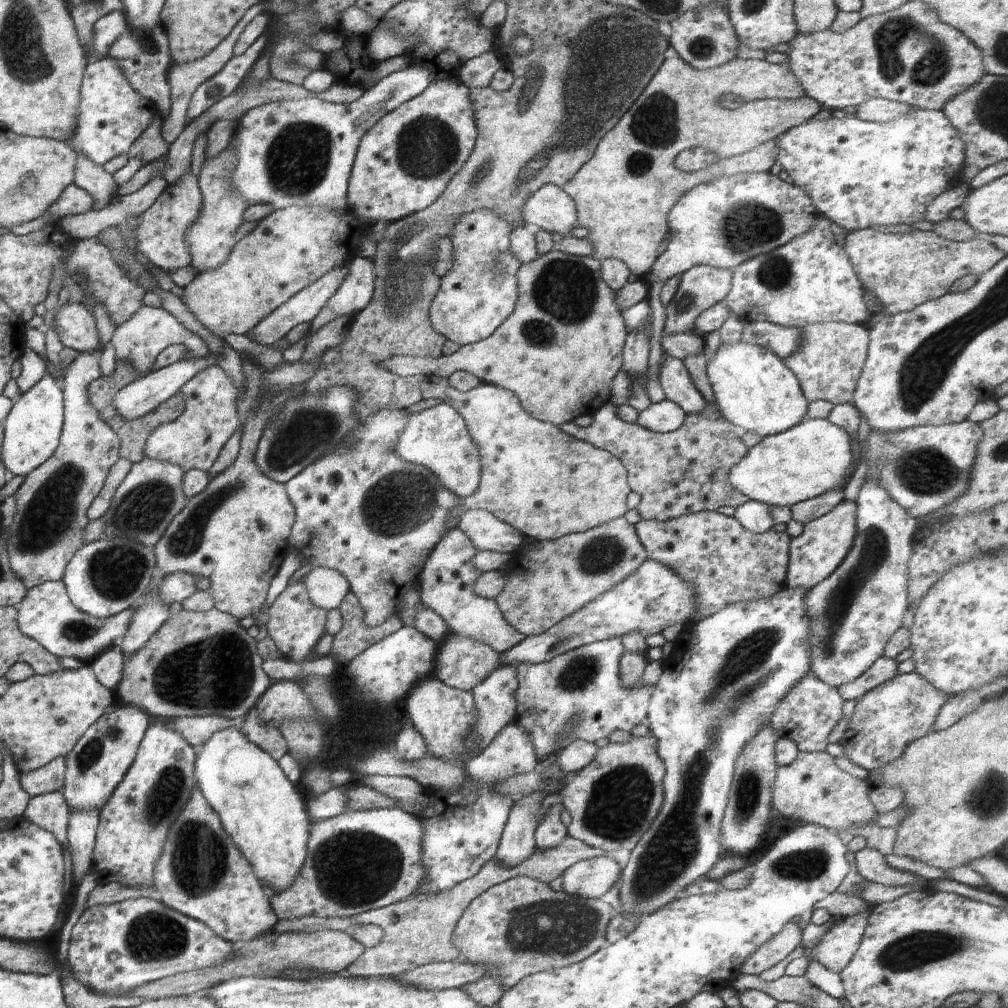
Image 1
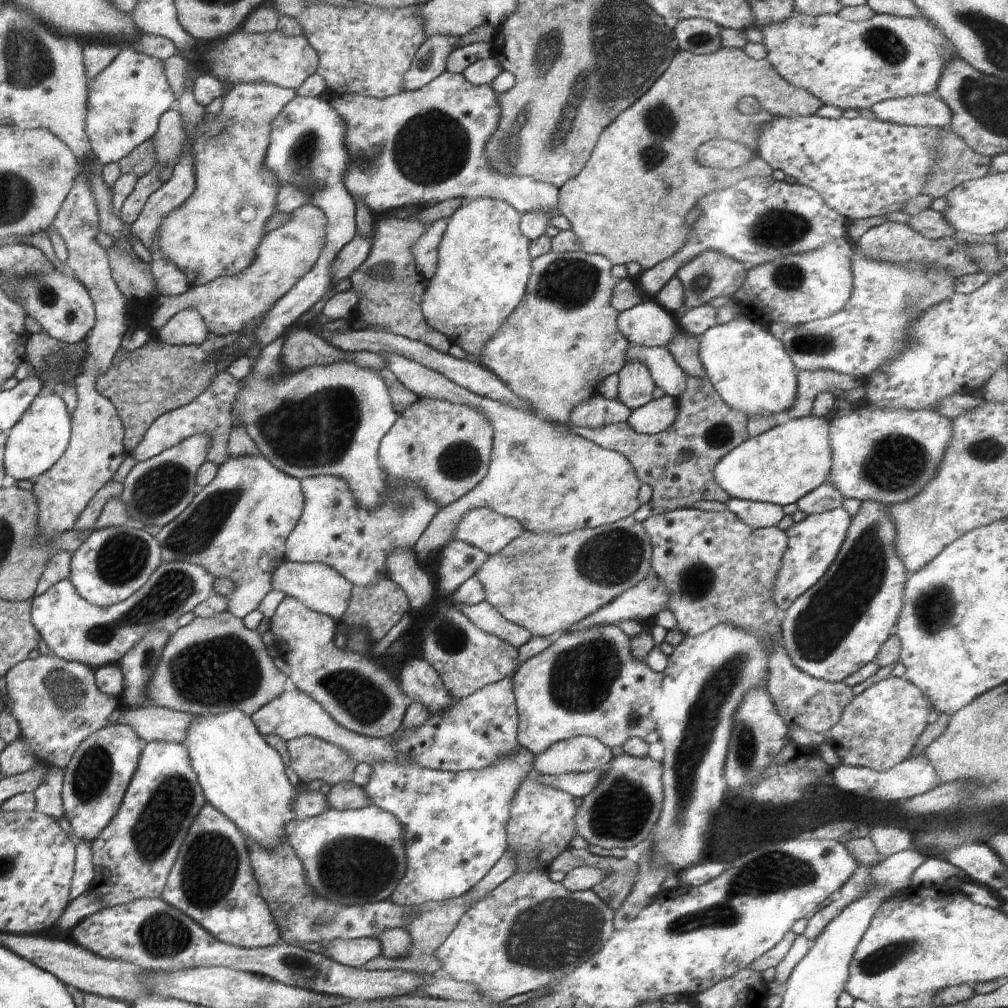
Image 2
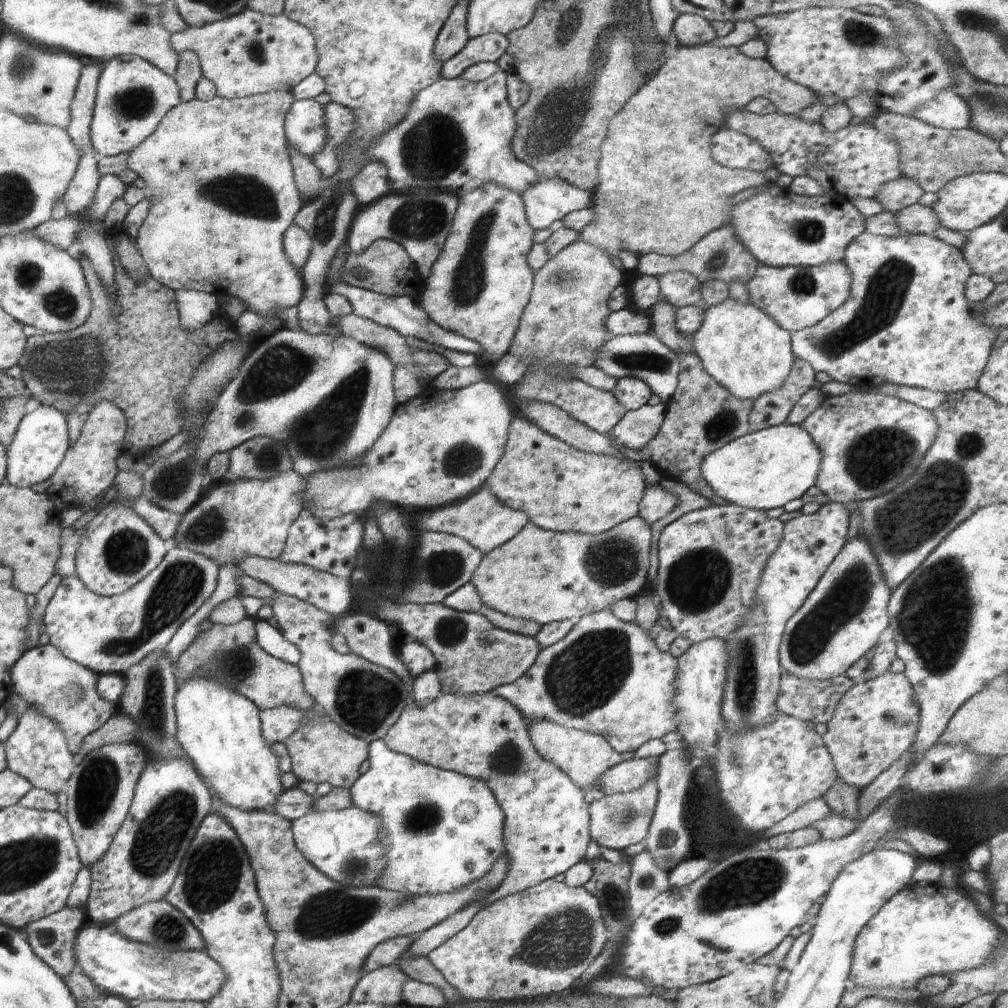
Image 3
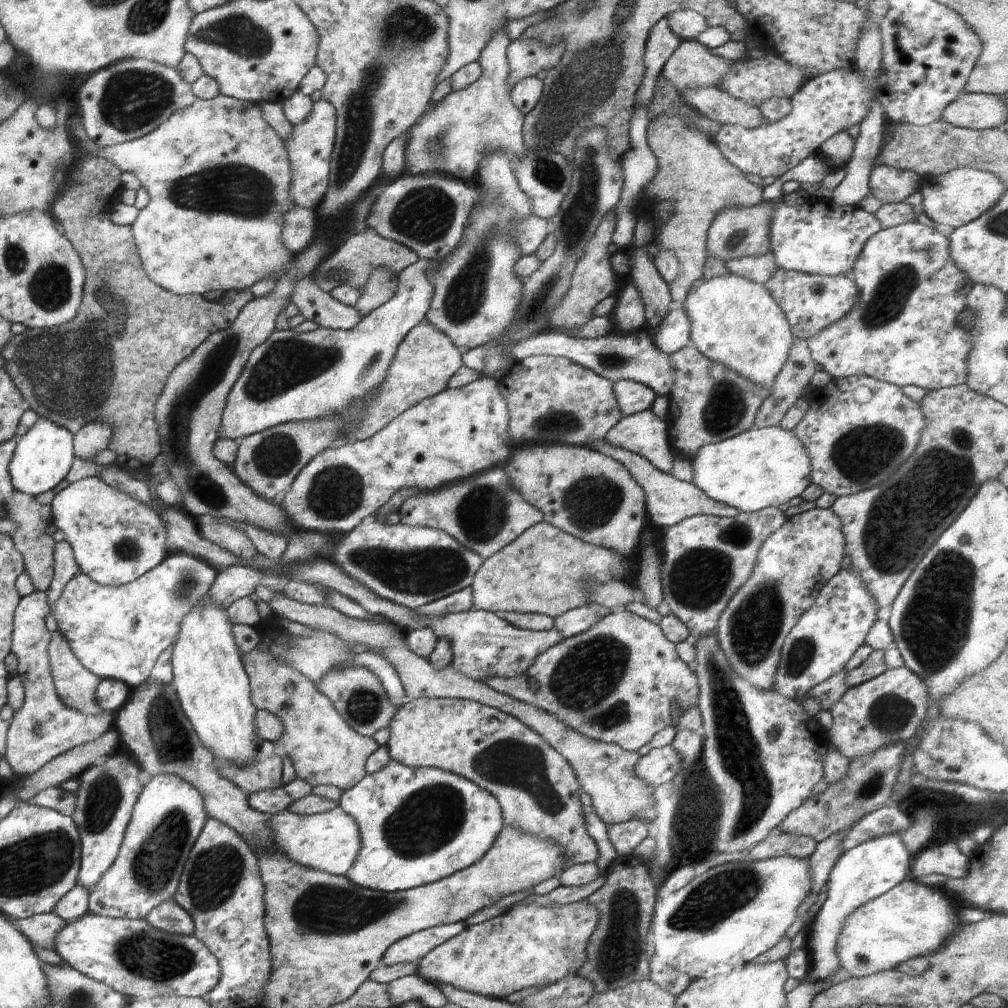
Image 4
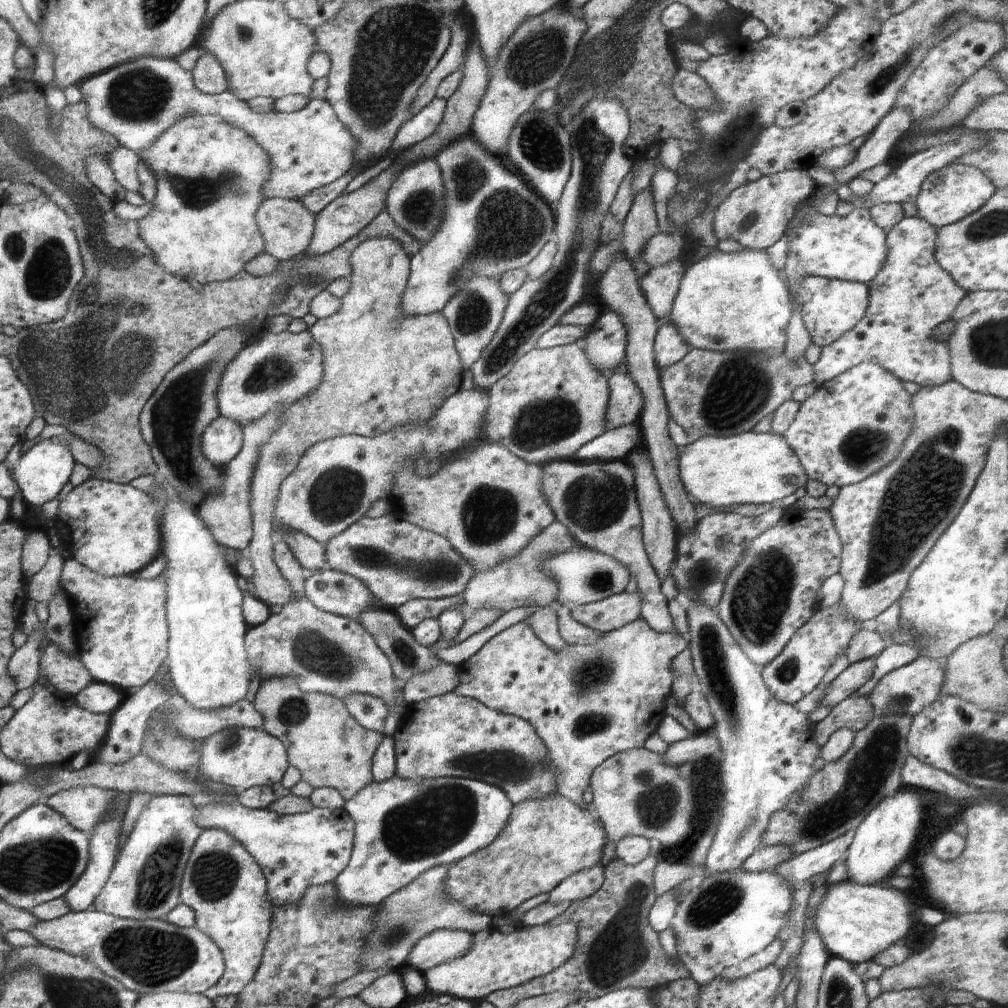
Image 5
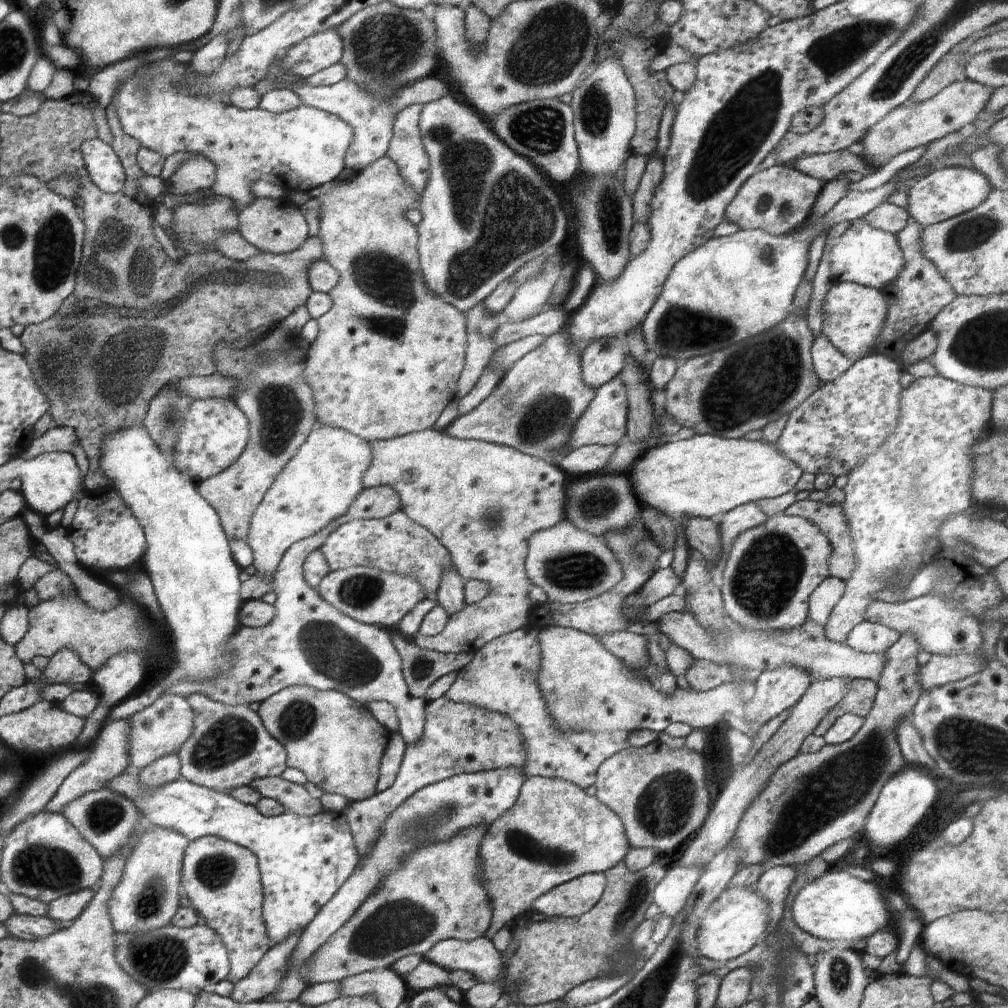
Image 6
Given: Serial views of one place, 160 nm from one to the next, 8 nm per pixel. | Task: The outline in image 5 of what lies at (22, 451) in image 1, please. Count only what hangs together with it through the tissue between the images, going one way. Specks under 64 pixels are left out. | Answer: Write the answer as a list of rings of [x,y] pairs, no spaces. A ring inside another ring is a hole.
[[[57,436],[42,438],[33,446],[30,446],[26,452],[22,452],[18,462],[10,462],[10,456],[8,456],[5,463],[26,504],[42,506],[44,502],[54,498],[62,490],[62,486],[70,480],[70,474],[72,474],[72,468],[74,468],[74,459],[69,446]]]

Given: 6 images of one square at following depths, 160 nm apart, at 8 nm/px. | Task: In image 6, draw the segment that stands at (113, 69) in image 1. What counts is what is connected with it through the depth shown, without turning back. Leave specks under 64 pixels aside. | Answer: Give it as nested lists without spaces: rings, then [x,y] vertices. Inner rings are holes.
[[[171,58],[145,63],[132,78],[124,80],[118,86],[111,104],[116,106],[118,118],[122,122],[122,131],[130,138],[140,140],[141,146],[162,154],[164,159],[177,152],[198,153],[210,158],[216,165],[214,192],[218,196],[230,198],[239,203],[239,208],[242,209],[256,199],[250,186],[258,180],[280,186],[287,193],[309,194],[311,190],[336,180],[345,169],[344,154],[348,150],[348,144],[352,142],[352,128],[338,116],[303,104],[295,110],[280,114],[272,114],[259,107],[240,110],[234,105],[224,105],[218,98],[208,98],[192,92],[190,88],[180,88],[170,82],[184,78],[187,69],[188,66],[176,64]]]

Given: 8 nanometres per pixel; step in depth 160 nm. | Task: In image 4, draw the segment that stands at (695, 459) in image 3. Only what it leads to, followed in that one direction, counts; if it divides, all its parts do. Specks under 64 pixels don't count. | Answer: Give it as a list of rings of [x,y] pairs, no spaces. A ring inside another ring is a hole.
[[[632,248],[627,253],[634,286],[639,290],[645,306],[645,328],[654,331],[671,311],[672,299],[668,284],[656,270],[645,248]],[[690,340],[671,354],[676,365],[676,380],[668,396],[669,407],[665,418],[669,443],[674,455],[692,462],[700,447],[732,438],[753,427],[757,408],[769,395],[762,388],[723,364],[704,356]]]

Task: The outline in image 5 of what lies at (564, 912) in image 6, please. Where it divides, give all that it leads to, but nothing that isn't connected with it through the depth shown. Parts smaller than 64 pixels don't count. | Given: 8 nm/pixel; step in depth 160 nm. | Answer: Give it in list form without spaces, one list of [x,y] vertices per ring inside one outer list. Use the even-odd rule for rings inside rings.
[[[598,863],[567,876],[549,892],[549,899],[570,904],[592,896],[604,882],[603,867]]]

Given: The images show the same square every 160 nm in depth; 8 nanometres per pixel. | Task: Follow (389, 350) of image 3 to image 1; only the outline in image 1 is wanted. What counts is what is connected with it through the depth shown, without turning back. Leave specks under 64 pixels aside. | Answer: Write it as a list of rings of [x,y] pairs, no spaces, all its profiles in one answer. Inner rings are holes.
[[[426,376],[420,385],[421,396],[426,400],[442,400],[442,402],[451,404],[467,424],[469,435],[472,437],[473,443],[476,445],[477,454],[479,455],[479,463],[482,467],[481,477],[476,492],[468,498],[460,499],[461,512],[468,509],[482,509],[491,512],[498,520],[512,525],[524,538],[534,539],[539,542],[554,540],[564,535],[572,533],[581,533],[594,528],[595,526],[610,522],[618,517],[623,517],[629,510],[626,504],[627,496],[632,492],[628,486],[627,472],[624,465],[608,451],[592,446],[590,442],[575,439],[568,433],[565,433],[559,426],[550,424],[530,416],[521,405],[518,397],[511,391],[493,384],[478,383],[472,390],[468,392],[460,392],[451,378],[439,378],[434,376]]]

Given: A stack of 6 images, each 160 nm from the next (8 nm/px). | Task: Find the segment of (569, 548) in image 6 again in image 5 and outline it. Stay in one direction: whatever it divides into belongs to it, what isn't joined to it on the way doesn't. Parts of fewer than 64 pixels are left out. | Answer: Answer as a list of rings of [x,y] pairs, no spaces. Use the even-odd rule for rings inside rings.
[[[577,546],[569,553],[564,553],[542,564],[543,569],[552,577],[560,587],[559,602],[562,606],[576,606],[601,601],[606,597],[624,593],[626,584],[630,582],[630,573],[627,566],[620,564],[614,557],[605,555],[588,547]]]

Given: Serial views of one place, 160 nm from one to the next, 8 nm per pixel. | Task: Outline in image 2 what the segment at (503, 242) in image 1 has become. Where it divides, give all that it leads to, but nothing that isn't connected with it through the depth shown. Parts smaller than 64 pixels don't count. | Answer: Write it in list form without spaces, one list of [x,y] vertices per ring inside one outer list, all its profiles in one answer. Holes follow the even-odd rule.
[[[479,198],[462,203],[448,219],[438,247],[435,275],[429,280],[421,309],[426,322],[458,344],[466,353],[477,353],[484,343],[507,321],[524,300],[531,275],[530,240],[520,228],[521,214],[508,203],[498,199]]]

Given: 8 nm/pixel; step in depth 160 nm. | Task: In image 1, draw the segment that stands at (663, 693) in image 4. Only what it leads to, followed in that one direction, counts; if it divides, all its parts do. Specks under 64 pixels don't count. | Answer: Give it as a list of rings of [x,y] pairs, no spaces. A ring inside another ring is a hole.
[[[613,638],[575,648],[545,663],[524,663],[516,668],[518,688],[515,721],[532,737],[538,761],[542,762],[560,745],[564,748],[571,740],[582,739],[595,743],[598,738],[609,738],[616,729],[630,732],[637,724],[646,723],[653,687],[641,684],[639,689],[630,690],[622,686],[619,662],[623,653],[623,642]]]

